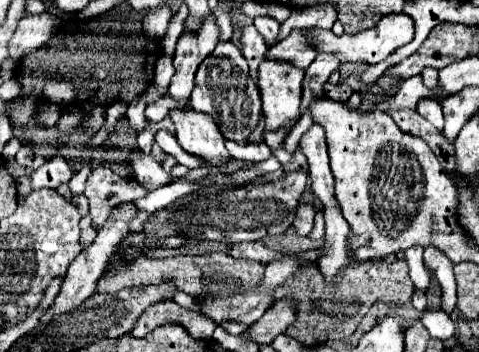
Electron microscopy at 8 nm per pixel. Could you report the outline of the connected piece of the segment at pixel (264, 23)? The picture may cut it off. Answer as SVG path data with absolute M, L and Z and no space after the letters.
M255 17L255 27L257 31L265 37L267 45L275 45L277 37L279 37L279 21L271 19L271 17Z

